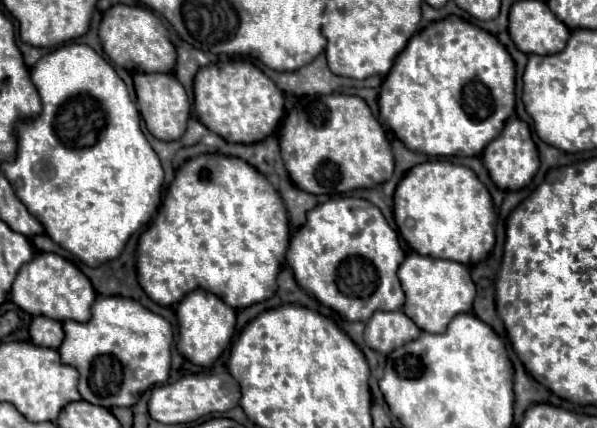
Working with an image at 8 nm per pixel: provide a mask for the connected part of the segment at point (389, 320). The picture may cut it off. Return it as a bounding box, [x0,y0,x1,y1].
[364,312,420,354]

